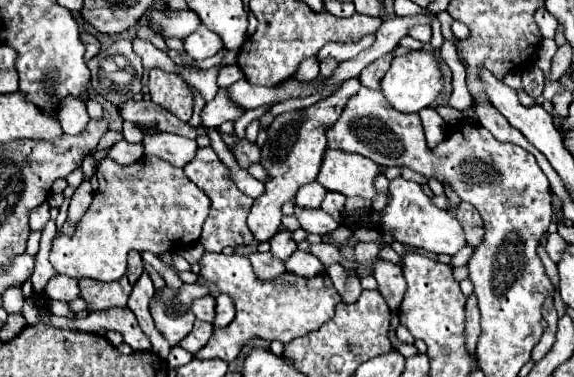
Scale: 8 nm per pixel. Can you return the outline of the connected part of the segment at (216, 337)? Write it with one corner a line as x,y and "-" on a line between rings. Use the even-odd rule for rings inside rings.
205,252
201,258
201,276
207,282
213,282
221,292
229,294
235,302
237,316
225,328
215,328
207,346
195,354
195,358
221,358
221,360
235,360
241,348
255,338
273,342
279,340
283,344
299,338
307,332
317,330
323,322
331,320
335,314
335,306
341,302
339,292
335,290
331,278
321,272
315,276
299,276
293,272
283,272
273,280
261,280
253,272
253,266
247,256
239,254
213,254

